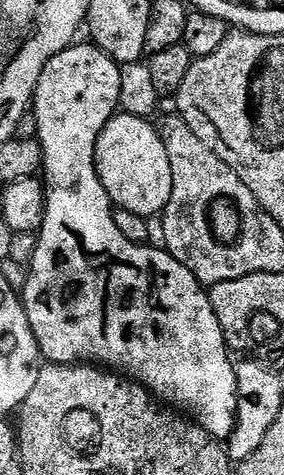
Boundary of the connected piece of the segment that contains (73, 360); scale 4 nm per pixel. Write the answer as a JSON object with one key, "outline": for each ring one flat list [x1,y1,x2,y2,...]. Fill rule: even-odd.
{"outline":[[72,44,65,52,54,54,49,60,49,64,45,64,33,99,35,126,39,129,37,137,43,149,43,169,41,174,45,179,47,188,47,207,45,208,43,227,38,232,37,252,33,256,29,269,26,271,26,274,28,273,27,283,24,284,23,290,21,286,21,297,23,307,26,308,29,316,29,324,33,328,33,336,39,345,39,353,51,364,98,364,100,367,122,372,126,377,138,382,140,386,147,387,156,398,170,404,176,411,182,412,186,417,195,421,198,426,205,428,205,432,209,432,217,439,226,440,230,438,236,424,237,400,239,399,237,396,237,376,235,375,236,363,231,362,231,358,233,358,232,351,228,350,225,344,221,324,217,324,217,316,213,312,213,304,204,283,197,281,193,276,193,272,189,272,189,268,185,268,185,264,181,264,175,259,166,248,142,242,130,242,125,240,123,233,117,229,113,203,97,176,95,145,107,121,115,117,120,109,121,67,100,46,94,44,79,45]]}

